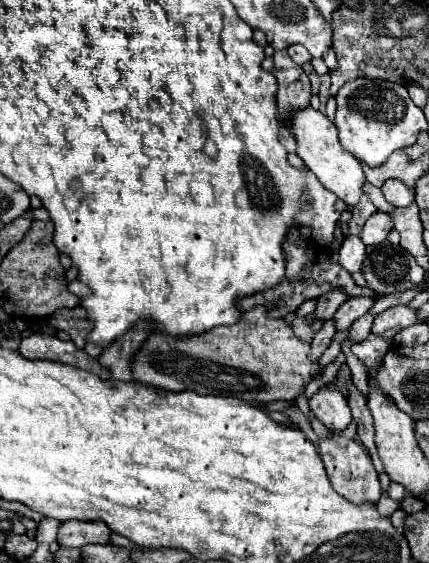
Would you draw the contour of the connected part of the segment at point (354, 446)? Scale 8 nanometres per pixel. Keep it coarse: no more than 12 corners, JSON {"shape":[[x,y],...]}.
{"shape":[[352,438],[318,440],[336,492],[378,502],[382,490],[368,452]]}

